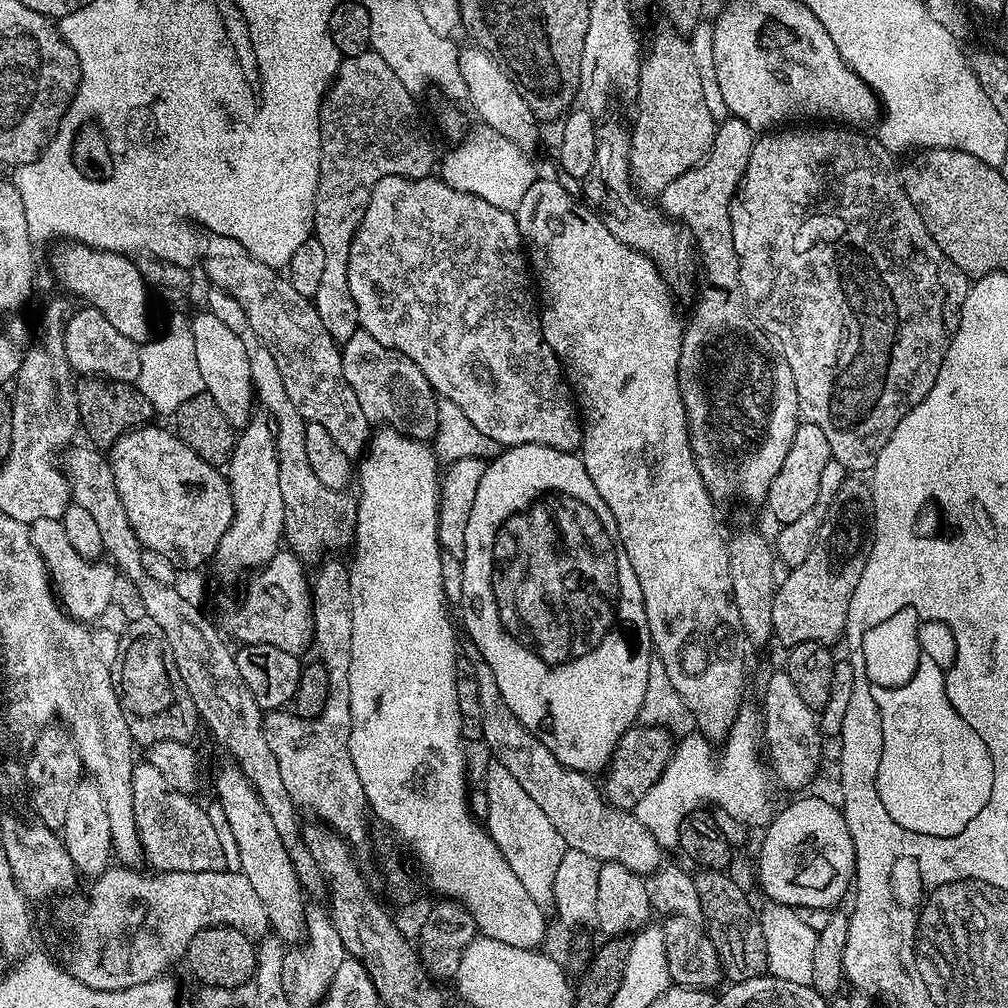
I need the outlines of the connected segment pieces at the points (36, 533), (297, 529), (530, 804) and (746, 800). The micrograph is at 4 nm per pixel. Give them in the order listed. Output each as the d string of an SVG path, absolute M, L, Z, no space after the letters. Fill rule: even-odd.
M38 518L38 522L31 524L28 533L44 559L45 566L48 567L55 595L64 611L73 620L81 622L98 619L112 600L112 591L116 588L116 580L118 581L117 569L103 559L97 558L91 561L78 554L78 550L70 546L70 538L66 538L66 530L59 520Z
M209 287L208 304L206 310L214 314L234 334L238 334L242 341L242 347L246 350L246 358L250 358L250 378L254 389L254 396L257 401L264 403L263 411L267 413L272 421L272 427L276 433L276 457L278 458L278 487L282 490L282 506L284 507L284 540L289 544L291 551L300 557L301 561L319 561L325 555L324 548L344 548L353 543L356 534L356 501L347 491L339 492L330 490L318 482L318 477L314 475L314 470L310 470L310 462L306 459L306 444L304 442L304 425L306 421L298 410L294 410L294 402L286 394L286 386L282 386L282 377L278 374L276 363L272 357L272 349L267 344L260 343L258 334L254 334L254 329L250 327L250 321L246 319L246 310L238 306L237 300L230 298L220 288Z
M489 759L487 763L482 784L483 791L487 794L485 828L491 840L502 851L510 870L521 879L530 898L533 898L540 908L551 909L555 875L568 849L565 838L558 833L550 818L535 805L534 798L515 781L514 774L510 774L506 766L494 759Z
M751 702L741 704L732 728L719 745L720 752L712 748L715 748L713 741L703 734L683 737L675 745L670 762L666 770L662 770L658 782L654 782L654 786L650 786L646 795L636 803L634 811L638 822L642 822L642 826L646 826L646 830L650 830L650 834L654 834L656 841L666 850L679 845L680 827L686 817L705 806L721 808L730 819L749 824L757 830L772 822L774 780L762 755L761 709L757 705L755 708Z

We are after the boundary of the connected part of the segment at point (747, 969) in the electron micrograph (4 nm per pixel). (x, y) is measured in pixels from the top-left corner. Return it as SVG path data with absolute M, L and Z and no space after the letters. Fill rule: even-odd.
M705 868L697 873L694 879L700 899L702 923L708 937L714 942L714 950L718 950L723 975L732 982L765 975L768 972L766 938L762 934L757 909L752 909L748 901L749 893L740 888L727 871Z

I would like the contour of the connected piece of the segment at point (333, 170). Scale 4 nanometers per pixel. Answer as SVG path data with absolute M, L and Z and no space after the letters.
M369 50L341 59L340 68L320 107L320 177L314 202L316 213L312 219L312 230L314 239L322 242L322 251L326 259L322 282L318 286L314 303L318 310L318 318L322 318L322 326L326 326L328 333L337 342L349 340L360 328L358 310L350 294L348 263L352 239L356 237L358 226L366 214L372 187L387 176L408 176L412 180L420 180L429 175L438 164L438 152L436 156L436 148L428 137L428 128L420 117L420 108L416 105L416 100L417 97L408 92L406 86L402 86L398 74L390 70L387 62L377 52Z

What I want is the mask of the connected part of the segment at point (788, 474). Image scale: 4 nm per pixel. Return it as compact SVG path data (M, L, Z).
M804 420L797 423L794 430L794 442L790 442L790 450L782 462L782 470L774 474L770 482L766 507L777 520L777 525L783 526L802 518L814 502L818 502L818 485L822 482L822 470L826 462L832 460L830 442L826 442L826 434L822 434L822 426L814 426L814 422Z

